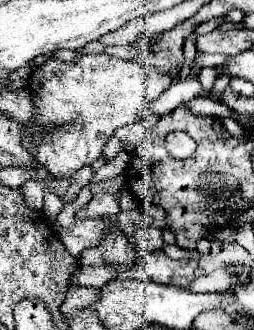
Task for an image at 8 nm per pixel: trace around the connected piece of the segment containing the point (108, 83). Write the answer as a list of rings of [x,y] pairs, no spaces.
[[[107,53],[83,55],[75,63],[49,59],[35,69],[29,81],[39,119],[29,123],[25,147],[41,159],[53,177],[67,177],[83,165],[97,167],[103,147],[115,129],[137,121],[145,103],[155,101],[171,87],[169,75],[159,69],[147,71],[135,61],[123,61]]]

